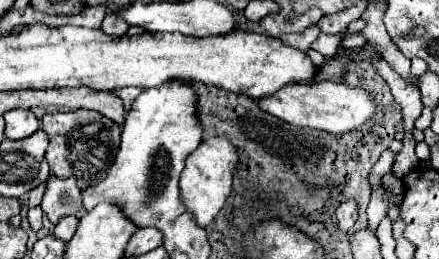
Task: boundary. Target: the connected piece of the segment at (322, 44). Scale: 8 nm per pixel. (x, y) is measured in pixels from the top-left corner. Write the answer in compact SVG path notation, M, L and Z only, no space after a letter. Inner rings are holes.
M323 33L323 35L317 37L317 41L315 41L315 45L311 45L311 49L319 51L319 53L325 55L325 57L331 57L331 55L337 53L337 49L339 49L339 41L343 38L344 36L341 35L341 33L335 33L335 35L327 35L327 33Z

